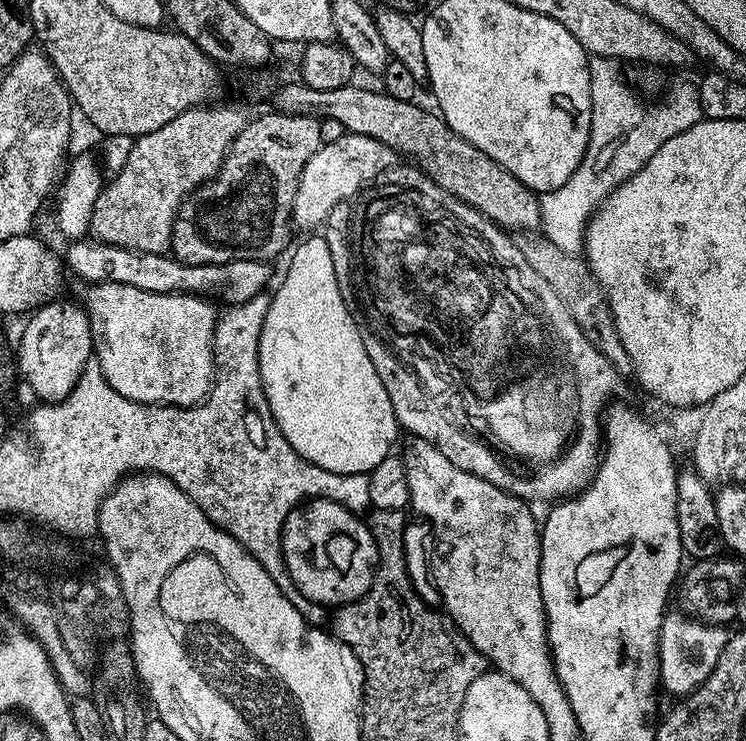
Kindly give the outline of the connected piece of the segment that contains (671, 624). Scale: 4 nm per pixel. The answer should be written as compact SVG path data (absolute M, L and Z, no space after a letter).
M679 610L667 613L660 627L660 683L675 698L689 696L714 670L729 633L718 624L704 624Z

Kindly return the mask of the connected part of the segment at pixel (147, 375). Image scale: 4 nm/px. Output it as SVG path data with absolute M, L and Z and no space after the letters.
M109 280L93 284L87 290L82 307L88 313L94 360L118 394L140 404L164 406L171 402L181 408L195 406L207 397L214 379L212 335L218 315L218 308L208 301L211 299L182 292L154 294Z

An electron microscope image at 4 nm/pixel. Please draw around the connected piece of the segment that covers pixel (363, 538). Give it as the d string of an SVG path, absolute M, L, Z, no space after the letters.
M309 500L294 508L284 523L282 551L284 565L288 567L288 579L295 582L303 596L325 606L339 606L359 600L368 593L368 587L376 576L376 543L367 523L338 502Z

